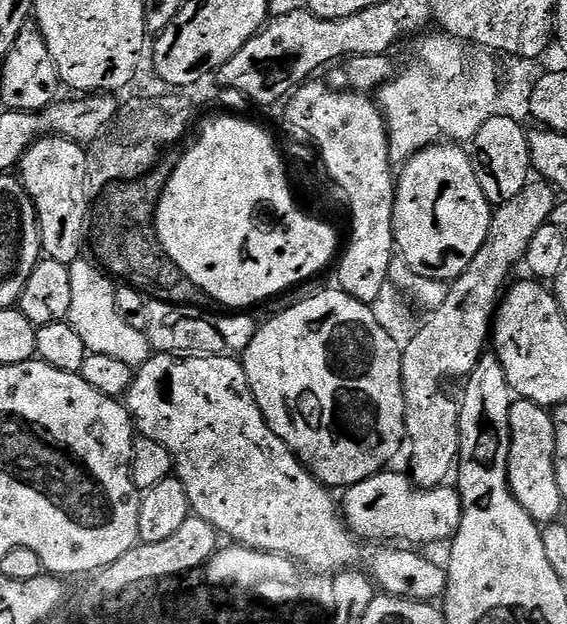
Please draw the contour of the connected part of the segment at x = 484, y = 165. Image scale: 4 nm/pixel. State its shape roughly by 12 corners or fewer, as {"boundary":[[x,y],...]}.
{"boundary":[[493,115],[470,142],[474,175],[494,207],[533,172],[525,126]]}

